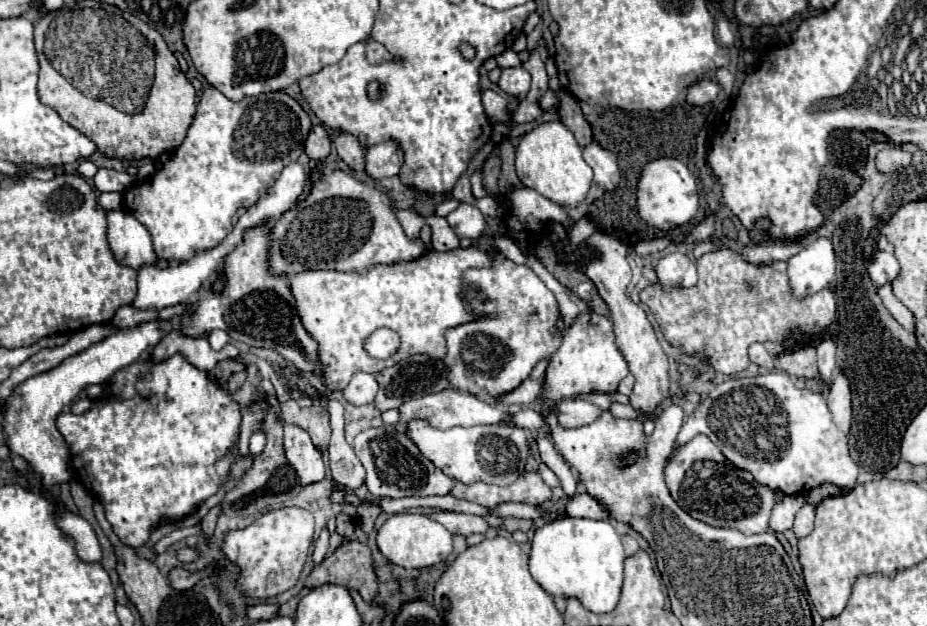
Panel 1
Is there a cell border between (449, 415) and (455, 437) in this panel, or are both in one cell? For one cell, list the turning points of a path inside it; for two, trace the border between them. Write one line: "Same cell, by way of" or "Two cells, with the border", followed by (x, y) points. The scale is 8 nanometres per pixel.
Two cells, with the border (406, 426), (412, 420), (417, 419), (425, 420), (432, 428), (437, 428), (438, 430), (449, 430), (456, 426), (472, 427), (505, 423)

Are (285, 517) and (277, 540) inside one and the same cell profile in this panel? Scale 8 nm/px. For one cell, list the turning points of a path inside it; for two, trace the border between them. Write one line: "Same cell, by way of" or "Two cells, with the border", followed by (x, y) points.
Same cell, by way of (282, 529)

